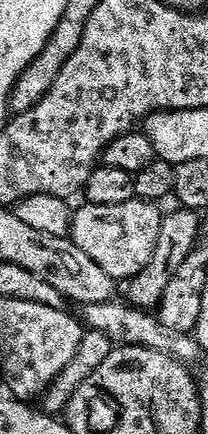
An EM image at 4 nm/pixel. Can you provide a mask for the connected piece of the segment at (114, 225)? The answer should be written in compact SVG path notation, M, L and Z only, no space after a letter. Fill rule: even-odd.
M139 199L114 203L114 207L81 205L81 209L77 208L72 214L70 240L118 283L127 283L138 276L154 256L154 247L158 247L158 231L162 231L161 206Z

